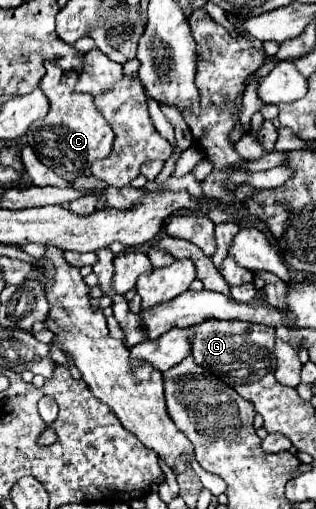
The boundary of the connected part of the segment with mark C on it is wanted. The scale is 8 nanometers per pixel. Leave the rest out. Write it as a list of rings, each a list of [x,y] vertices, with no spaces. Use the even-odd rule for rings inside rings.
[[[45,62],[45,70],[47,72],[41,78],[39,88],[49,98],[51,108],[43,120],[37,120],[29,126],[27,142],[33,148],[35,156],[45,166],[49,166],[55,174],[59,174],[67,182],[75,182],[91,168],[95,160],[101,160],[107,154],[111,154],[113,130],[95,108],[93,96],[75,90],[75,82],[77,82],[75,72],[69,72],[67,76],[63,70],[59,70],[59,66],[51,62]]]

